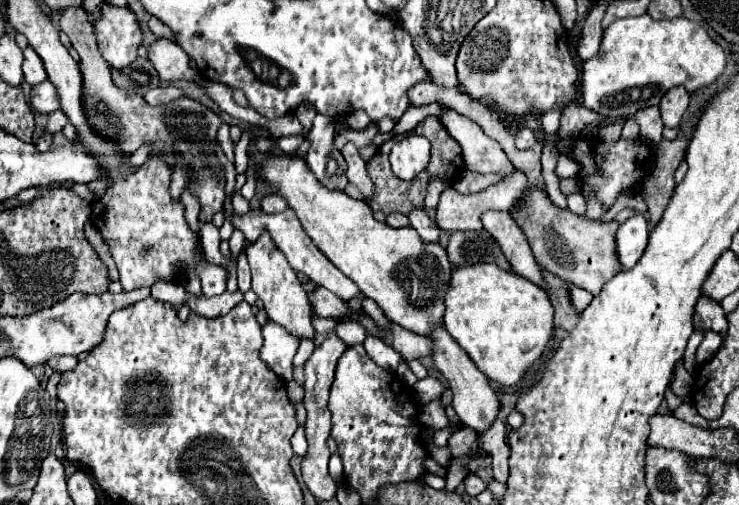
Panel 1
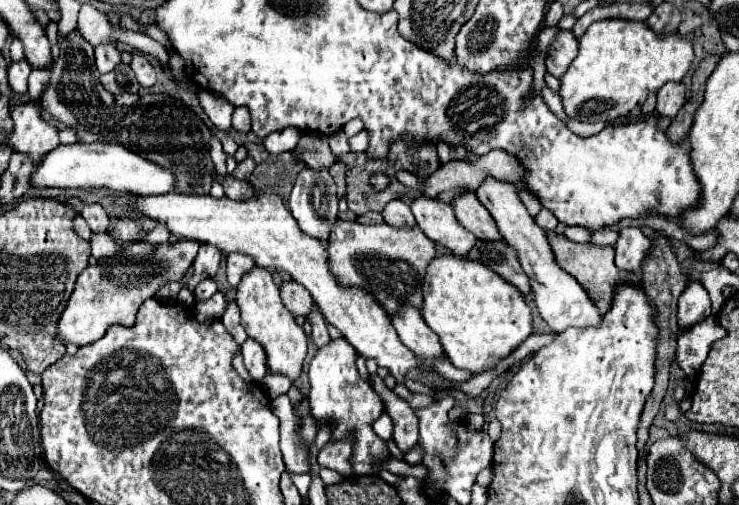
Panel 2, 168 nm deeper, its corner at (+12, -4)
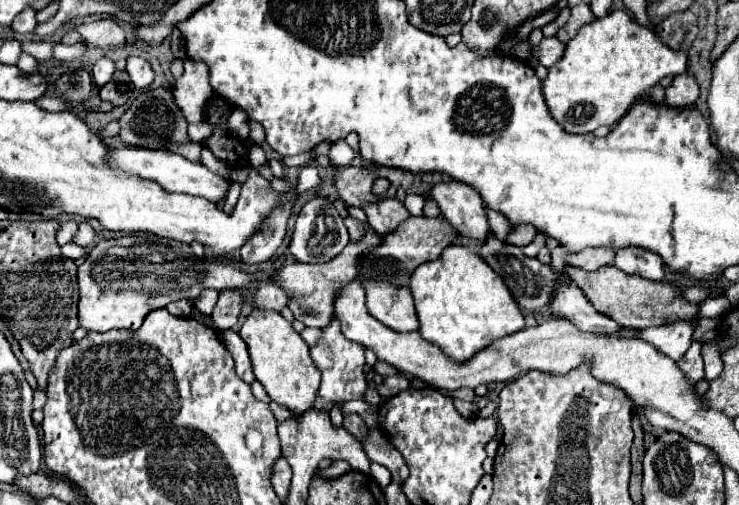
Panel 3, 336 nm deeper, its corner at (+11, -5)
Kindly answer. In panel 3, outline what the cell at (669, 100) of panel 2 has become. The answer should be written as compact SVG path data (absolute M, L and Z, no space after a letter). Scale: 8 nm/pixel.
M691 74L675 76L671 86L665 90L665 104L671 108L693 106L699 98L699 86Z

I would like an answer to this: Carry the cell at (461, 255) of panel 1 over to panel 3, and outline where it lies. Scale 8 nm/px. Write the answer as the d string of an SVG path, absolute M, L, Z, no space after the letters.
M493 234L483 242L483 246L479 250L479 256L503 278L503 282L511 290L511 294L513 294L513 298L515 298L515 302L519 304L521 310L535 312L535 310L541 310L543 306L549 304L549 298L551 298L553 288L555 288L555 282L557 282L557 276L551 270L551 266L541 264L537 258L525 256L521 246L507 244L507 242L499 240Z

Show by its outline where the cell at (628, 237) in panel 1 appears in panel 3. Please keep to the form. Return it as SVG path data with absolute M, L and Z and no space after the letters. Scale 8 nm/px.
M621 248L621 252L615 252L613 264L625 274L637 274L647 280L665 280L663 260L655 252L645 252L645 248Z

